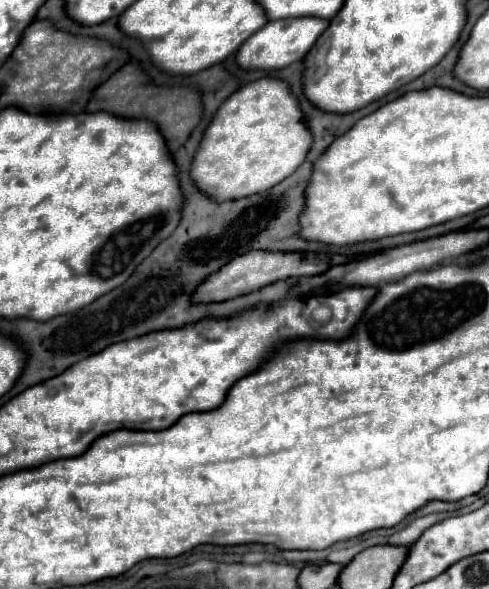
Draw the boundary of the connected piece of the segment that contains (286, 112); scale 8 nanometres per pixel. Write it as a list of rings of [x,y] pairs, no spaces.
[[[263,77],[235,91],[217,109],[193,155],[189,177],[193,179],[195,187],[203,195],[213,197],[213,201],[231,201],[237,197],[249,197],[253,193],[271,189],[273,185],[289,177],[301,165],[309,147],[311,147],[311,133],[303,125],[303,113],[293,95],[289,93],[289,87],[277,79]]]

